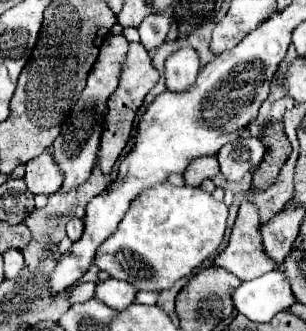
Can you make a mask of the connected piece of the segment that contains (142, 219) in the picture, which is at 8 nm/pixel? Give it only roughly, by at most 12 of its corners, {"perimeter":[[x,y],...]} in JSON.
{"perimeter":[[144,189],[96,267],[164,291],[216,253],[228,207]]}

